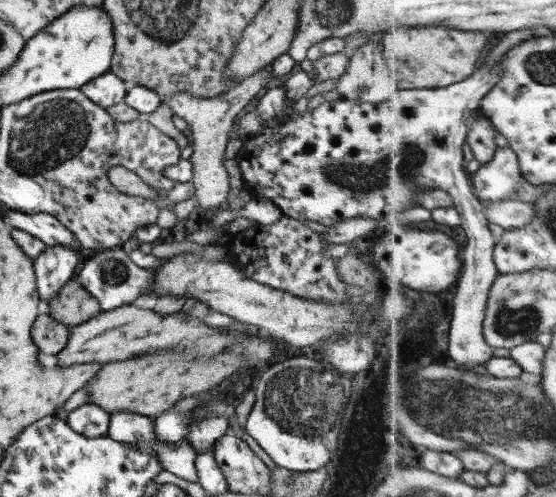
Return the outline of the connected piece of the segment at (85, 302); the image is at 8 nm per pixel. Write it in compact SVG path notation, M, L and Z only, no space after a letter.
M79 278L71 279L66 284L63 284L56 296L47 303L48 315L62 324L72 325L73 327L90 320L94 316L98 316L98 313L102 311L99 302L88 292Z

